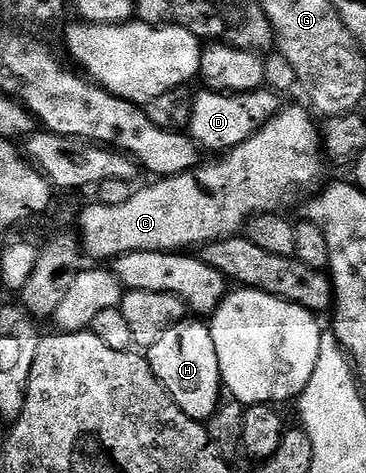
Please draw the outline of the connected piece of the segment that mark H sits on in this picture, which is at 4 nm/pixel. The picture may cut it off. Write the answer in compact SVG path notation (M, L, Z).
M197 318L181 320L147 349L147 359L183 414L202 422L208 422L215 415L223 403L223 385L219 354L215 354L215 338L211 338L208 323Z

